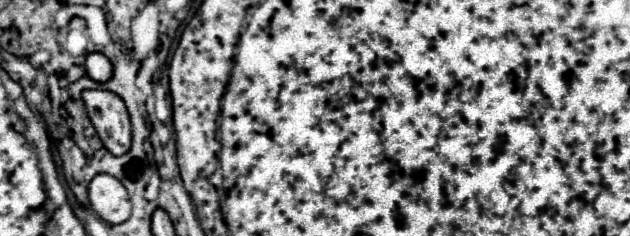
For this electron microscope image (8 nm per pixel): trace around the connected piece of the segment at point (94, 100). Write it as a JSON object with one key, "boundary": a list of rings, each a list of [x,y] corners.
{"boundary":[[[84,90],[82,92],[88,118],[92,120],[104,148],[122,156],[130,148],[130,118],[124,102],[106,90]]]}

